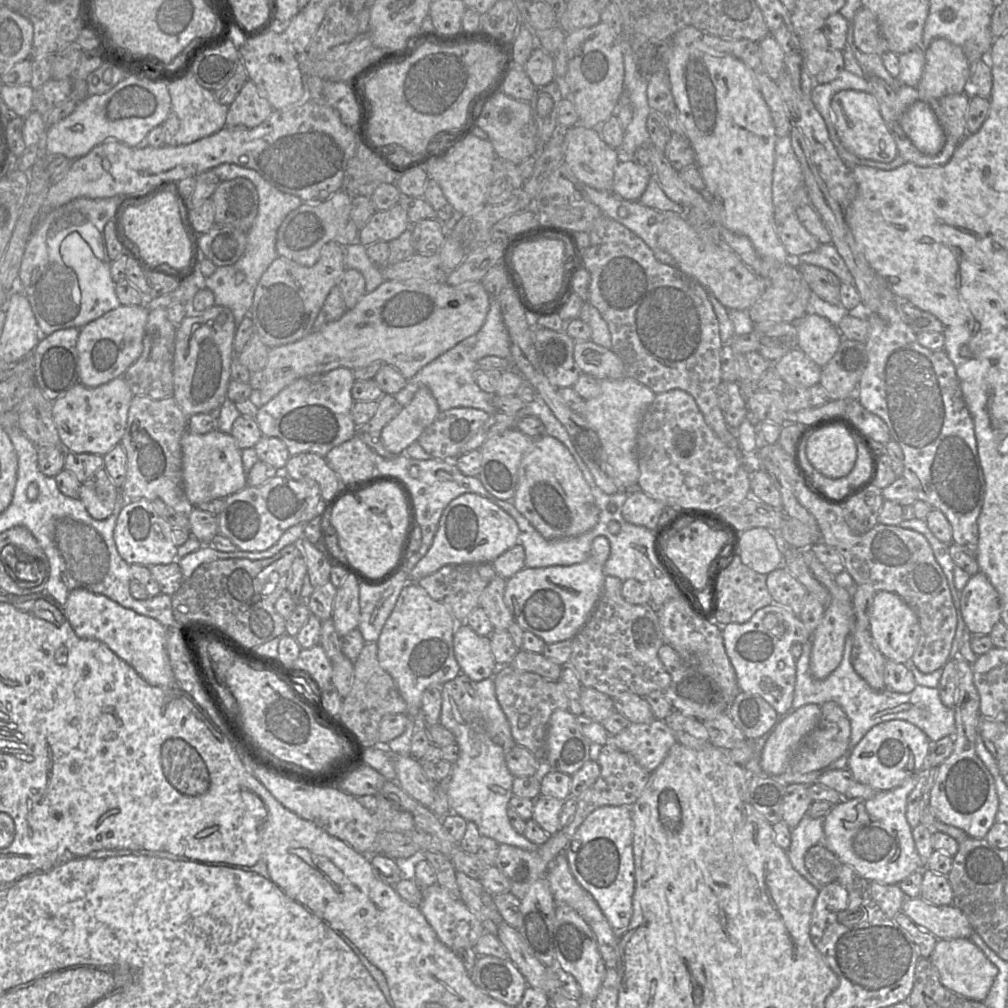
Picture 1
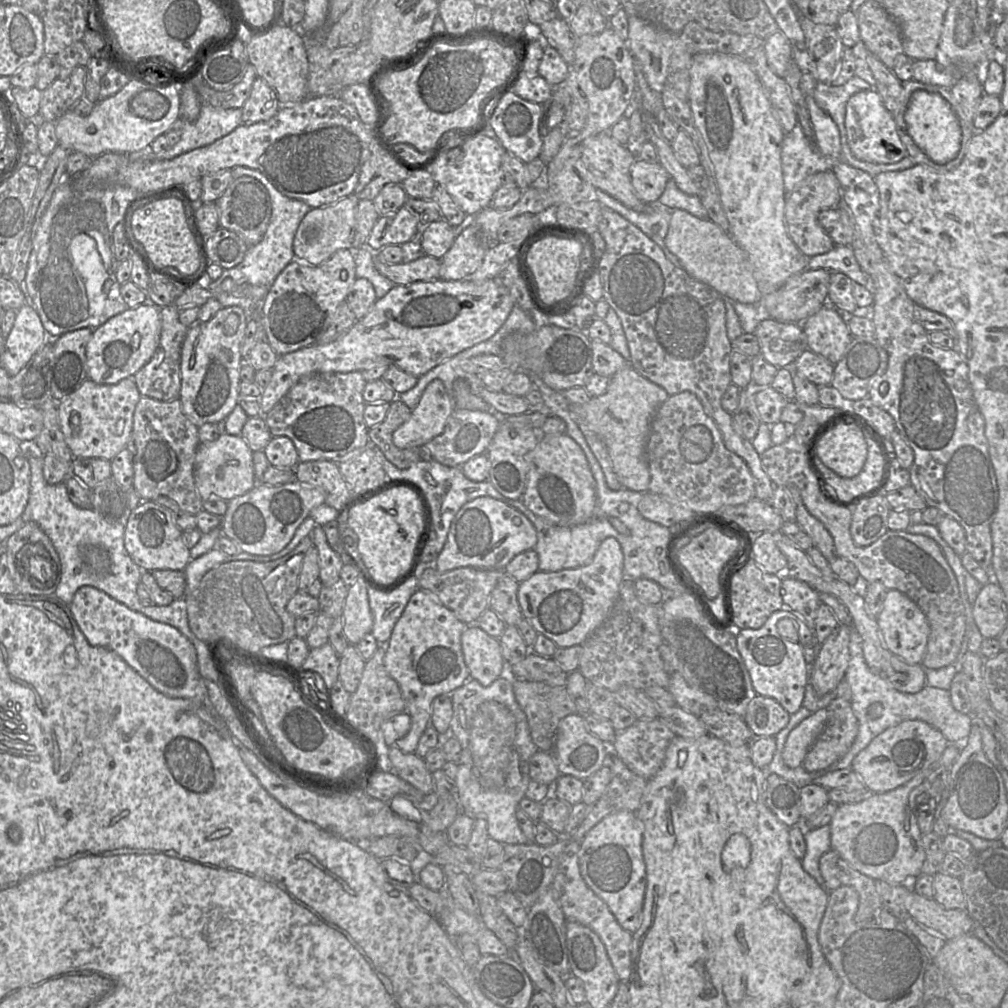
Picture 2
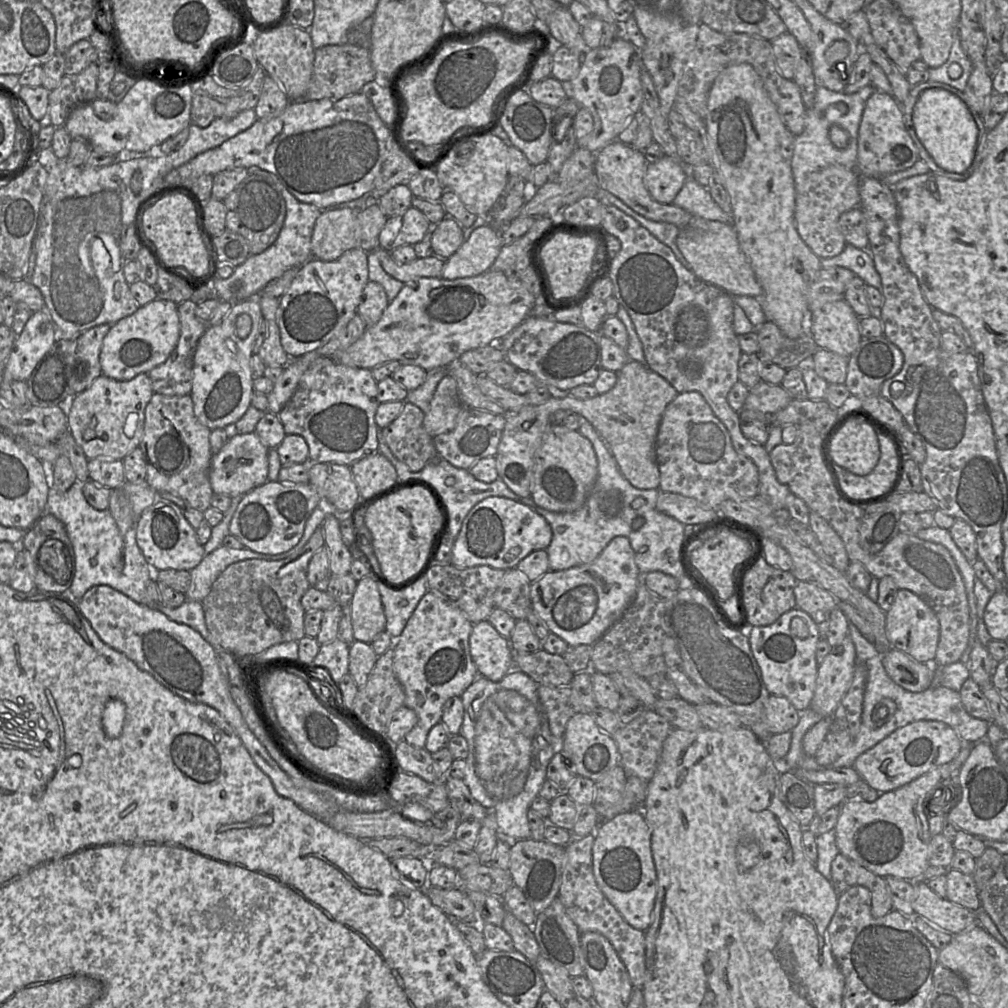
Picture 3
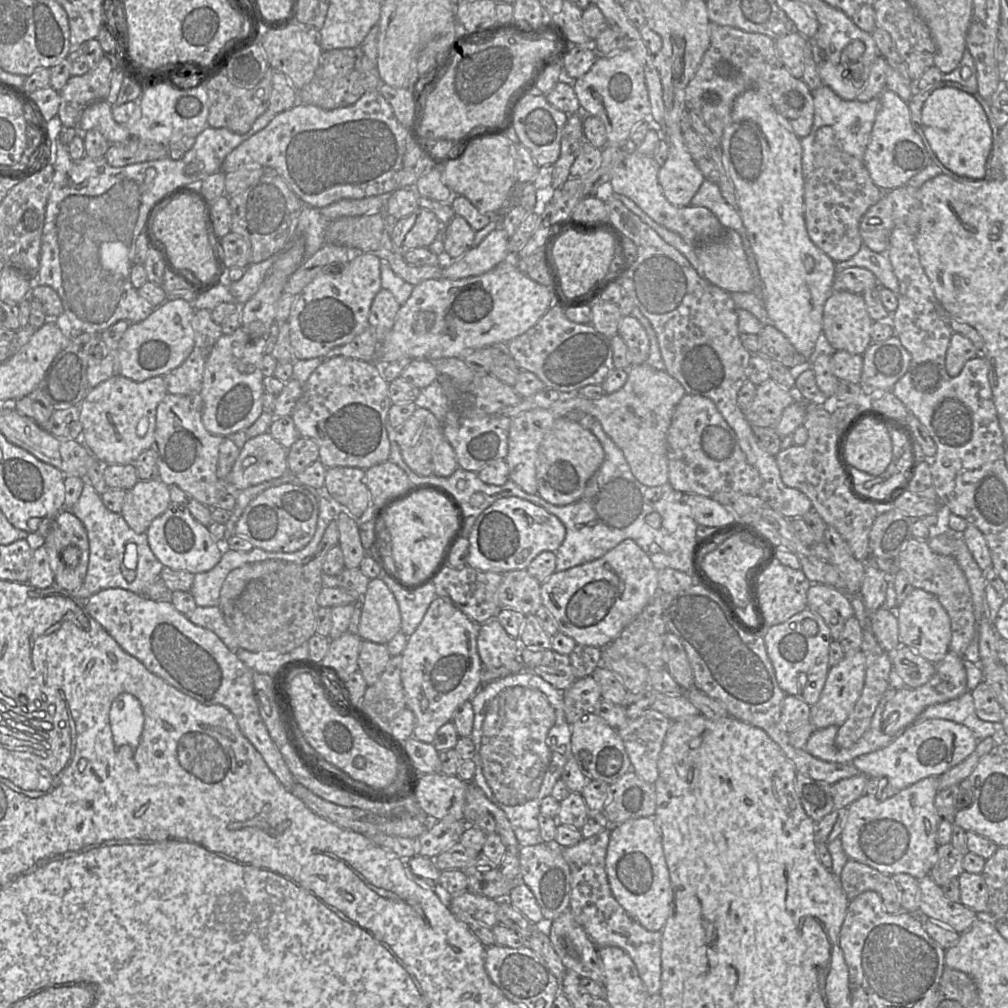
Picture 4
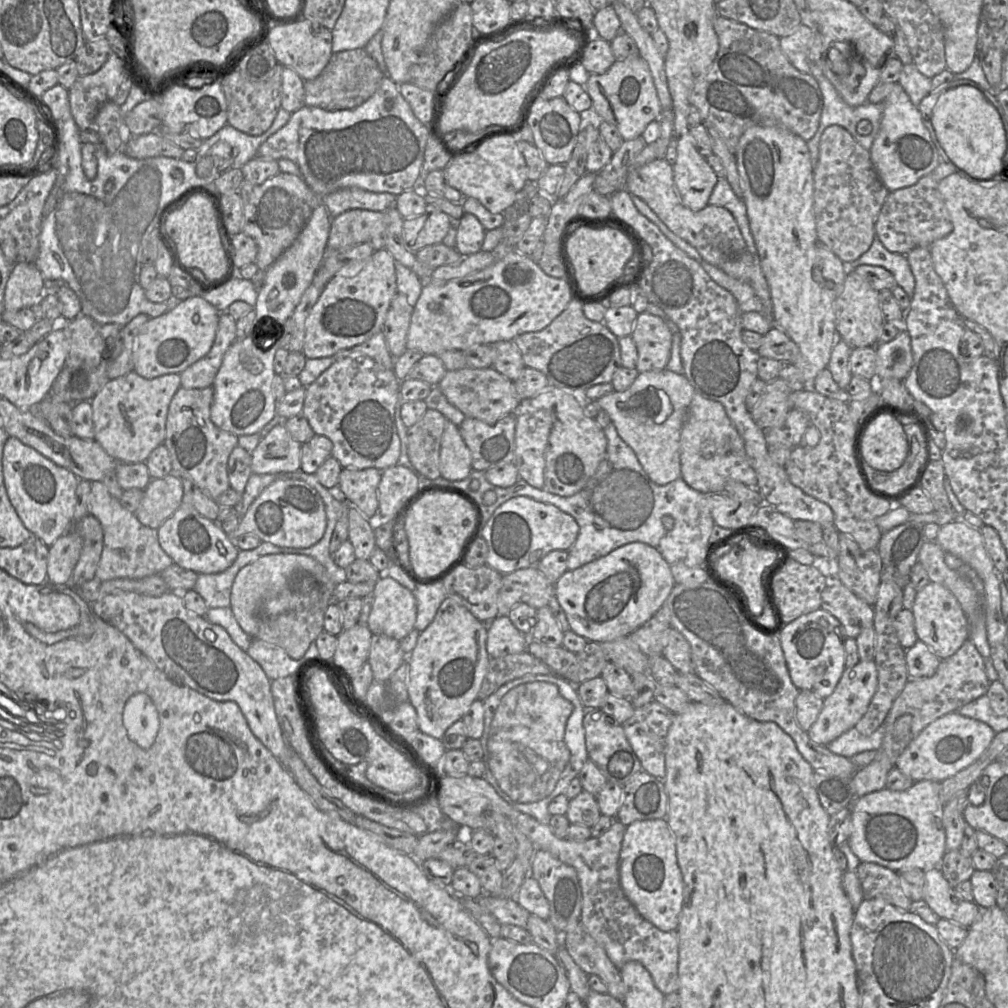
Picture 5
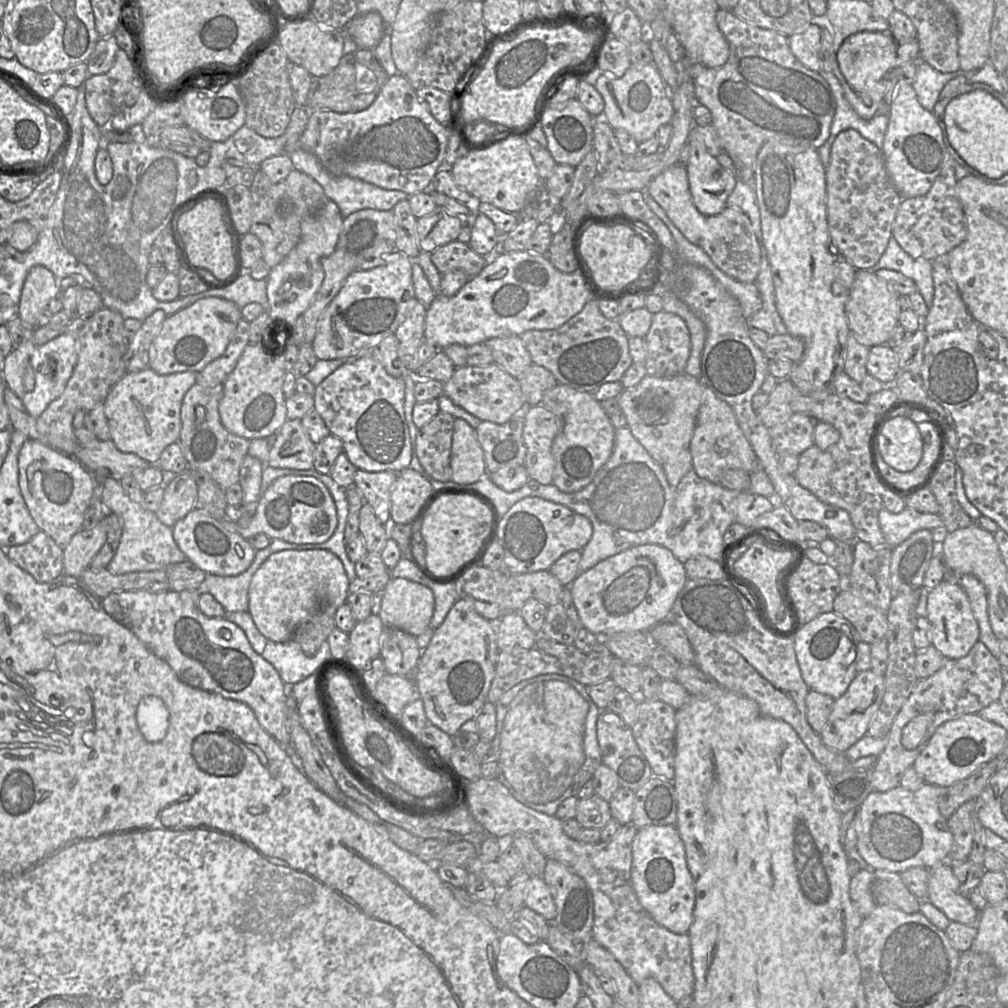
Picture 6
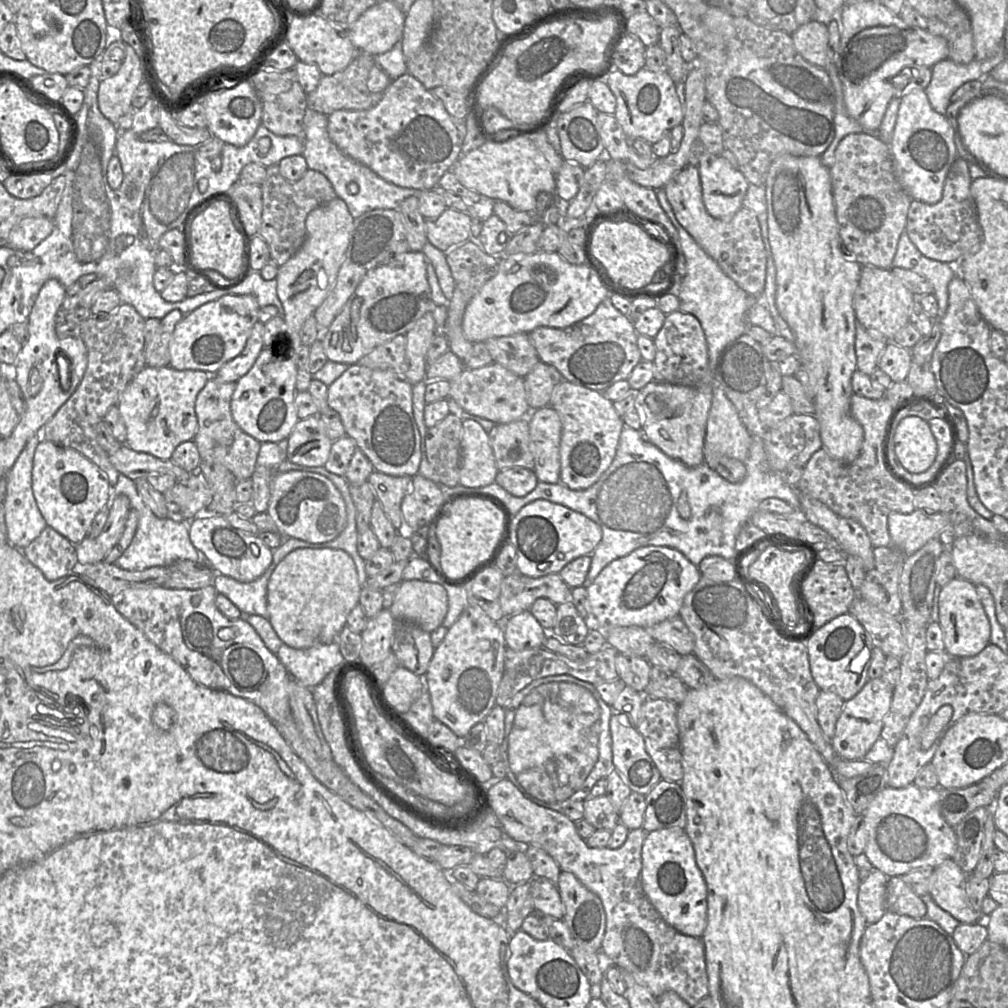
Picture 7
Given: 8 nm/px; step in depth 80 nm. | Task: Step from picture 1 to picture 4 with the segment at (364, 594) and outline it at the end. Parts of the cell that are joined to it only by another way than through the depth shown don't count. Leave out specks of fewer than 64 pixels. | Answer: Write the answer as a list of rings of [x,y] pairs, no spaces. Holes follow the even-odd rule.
[[[383,568],[383,574],[387,574],[399,585],[387,585],[393,593],[401,615],[400,632],[411,635],[422,621],[431,602],[437,597],[435,586],[428,583],[421,587],[411,587],[398,580],[395,573]]]

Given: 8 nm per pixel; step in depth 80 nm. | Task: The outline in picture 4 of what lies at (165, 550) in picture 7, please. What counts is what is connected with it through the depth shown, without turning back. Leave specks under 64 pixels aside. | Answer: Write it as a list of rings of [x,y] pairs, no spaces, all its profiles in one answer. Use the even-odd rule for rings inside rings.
[[[88,482],[84,483],[82,493],[81,493],[78,501],[76,502],[76,504],[73,506],[71,513],[82,522],[82,524],[84,525],[84,527],[86,529],[88,541],[89,541],[89,560],[88,560],[88,566],[87,566],[87,573],[86,573],[86,576],[85,576],[85,579],[83,581],[81,588],[78,589],[77,591],[69,592],[69,593],[73,594],[76,598],[82,599],[84,597],[89,598],[93,594],[95,594],[103,589],[122,588],[123,590],[133,592],[137,595],[141,595],[142,592],[146,588],[148,588],[153,582],[155,582],[157,579],[159,579],[160,572],[162,571],[164,566],[158,561],[158,559],[155,557],[155,555],[151,551],[149,544],[148,544],[148,539],[147,539],[146,534],[145,533],[136,533],[129,527],[129,525],[127,524],[125,519],[120,515],[120,513],[115,513],[115,512],[110,511],[109,509],[107,509],[101,500],[101,495],[98,494],[97,491],[95,490],[95,488],[92,485],[90,485]]]

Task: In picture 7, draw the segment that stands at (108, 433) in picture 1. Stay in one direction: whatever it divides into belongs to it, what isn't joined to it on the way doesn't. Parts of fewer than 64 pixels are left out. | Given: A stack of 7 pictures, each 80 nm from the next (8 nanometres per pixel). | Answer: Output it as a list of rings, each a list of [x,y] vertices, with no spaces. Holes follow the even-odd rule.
[[[171,366],[144,367],[133,377],[124,389],[117,404],[118,411],[126,426],[125,445],[131,450],[146,453],[162,460],[170,460],[175,448],[185,441],[192,441],[198,429],[195,402],[198,393],[211,378],[201,370],[177,370]]]

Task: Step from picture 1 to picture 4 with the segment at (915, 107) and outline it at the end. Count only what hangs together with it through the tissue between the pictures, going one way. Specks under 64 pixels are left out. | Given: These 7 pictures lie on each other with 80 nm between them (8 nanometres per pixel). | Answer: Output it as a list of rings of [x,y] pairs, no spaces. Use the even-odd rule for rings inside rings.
[[[954,87],[938,88],[923,104],[921,125],[930,157],[937,166],[971,180],[986,176],[986,163],[997,130],[990,100],[983,99],[977,92],[970,94]]]

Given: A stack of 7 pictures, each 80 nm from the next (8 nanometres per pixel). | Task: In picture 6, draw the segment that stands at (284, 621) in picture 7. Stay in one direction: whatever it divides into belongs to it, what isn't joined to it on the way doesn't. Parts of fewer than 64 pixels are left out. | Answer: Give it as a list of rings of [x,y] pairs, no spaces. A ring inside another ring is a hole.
[[[324,549],[283,550],[270,555],[254,573],[248,588],[248,613],[259,632],[268,640],[286,643],[291,640],[296,628],[322,606],[340,607],[349,595],[349,583],[342,561]]]

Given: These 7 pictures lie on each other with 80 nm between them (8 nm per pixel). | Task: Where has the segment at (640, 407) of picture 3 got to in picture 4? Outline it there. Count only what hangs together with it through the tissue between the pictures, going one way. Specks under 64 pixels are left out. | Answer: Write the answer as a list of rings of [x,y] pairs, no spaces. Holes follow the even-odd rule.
[[[631,365],[626,383],[619,390],[600,398],[579,396],[577,391],[563,396],[549,408],[531,411],[557,412],[557,418],[581,410],[595,417],[604,432],[622,450],[632,474],[645,486],[668,483],[667,433],[675,407],[686,395],[684,387],[666,371],[650,365]]]

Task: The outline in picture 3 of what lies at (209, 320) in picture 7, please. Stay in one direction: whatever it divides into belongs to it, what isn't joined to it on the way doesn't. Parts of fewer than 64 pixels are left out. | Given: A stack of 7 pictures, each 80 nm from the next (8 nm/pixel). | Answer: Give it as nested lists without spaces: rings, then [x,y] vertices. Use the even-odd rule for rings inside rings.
[[[157,298],[139,307],[133,314],[112,324],[104,337],[100,351],[102,375],[127,381],[139,374],[147,374],[168,359],[178,343],[179,336],[178,304]]]

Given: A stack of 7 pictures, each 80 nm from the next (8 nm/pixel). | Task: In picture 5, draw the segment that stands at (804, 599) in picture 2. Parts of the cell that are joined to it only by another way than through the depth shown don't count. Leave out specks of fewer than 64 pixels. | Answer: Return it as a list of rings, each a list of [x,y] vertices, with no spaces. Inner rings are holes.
[[[828,578],[828,586],[821,595],[821,609],[839,621],[842,638],[857,638],[863,631],[873,628],[873,606],[857,597],[837,578]]]

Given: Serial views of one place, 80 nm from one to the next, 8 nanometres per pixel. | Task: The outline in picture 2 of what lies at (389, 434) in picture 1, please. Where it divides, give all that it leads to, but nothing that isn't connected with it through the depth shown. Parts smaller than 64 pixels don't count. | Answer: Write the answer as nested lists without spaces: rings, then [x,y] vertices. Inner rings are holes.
[[[433,380],[425,388],[411,417],[393,433],[393,443],[400,449],[423,447],[444,428],[456,409],[452,396],[443,382]]]

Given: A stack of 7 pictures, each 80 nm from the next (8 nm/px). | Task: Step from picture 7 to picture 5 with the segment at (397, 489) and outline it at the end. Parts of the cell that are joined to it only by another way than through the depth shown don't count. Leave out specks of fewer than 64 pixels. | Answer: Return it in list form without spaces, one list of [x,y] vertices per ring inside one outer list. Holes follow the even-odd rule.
[[[343,468],[339,476],[338,487],[344,500],[368,518],[374,516],[378,510],[381,475],[382,470],[376,468]]]

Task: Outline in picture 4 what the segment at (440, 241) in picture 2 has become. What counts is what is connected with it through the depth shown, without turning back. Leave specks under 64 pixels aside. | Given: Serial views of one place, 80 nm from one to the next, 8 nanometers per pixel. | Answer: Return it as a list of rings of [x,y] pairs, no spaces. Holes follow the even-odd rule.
[[[455,215],[444,226],[444,252],[458,259],[474,247],[476,231],[460,216]]]

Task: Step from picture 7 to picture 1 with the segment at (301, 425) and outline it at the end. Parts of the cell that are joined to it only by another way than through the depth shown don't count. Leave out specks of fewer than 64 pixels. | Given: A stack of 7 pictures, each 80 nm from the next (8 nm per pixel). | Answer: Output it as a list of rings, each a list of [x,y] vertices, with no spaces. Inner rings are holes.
[[[189,429],[181,439],[182,483],[187,499],[194,506],[213,498],[226,498],[247,486],[242,449],[230,433],[213,430],[197,434]]]

